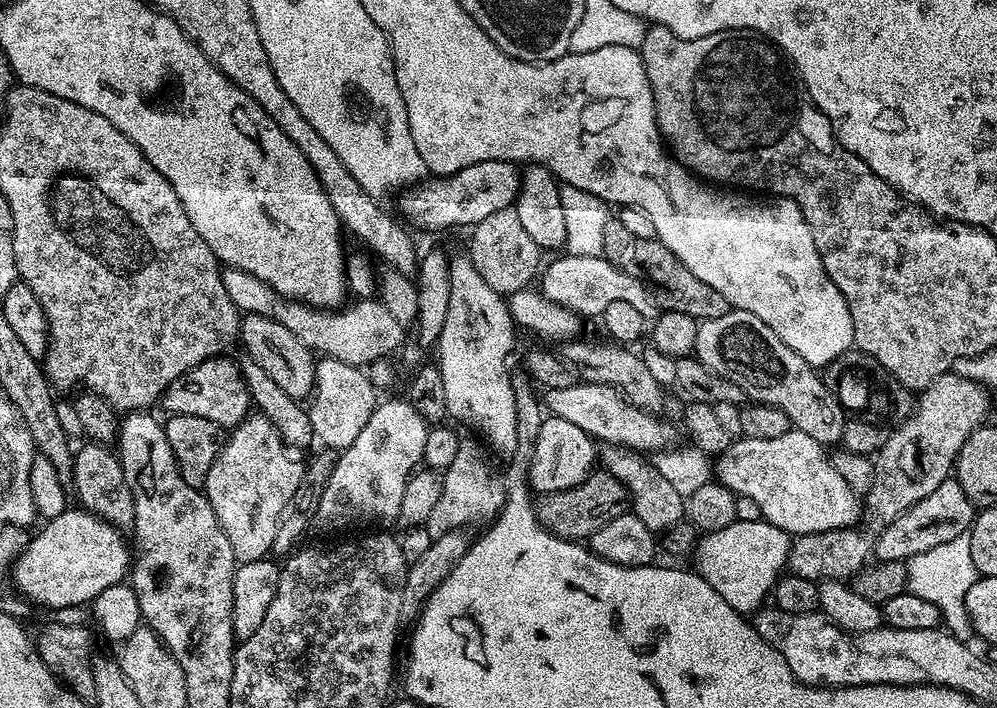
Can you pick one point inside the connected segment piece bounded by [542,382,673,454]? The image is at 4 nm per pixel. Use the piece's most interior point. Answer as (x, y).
(606, 416)

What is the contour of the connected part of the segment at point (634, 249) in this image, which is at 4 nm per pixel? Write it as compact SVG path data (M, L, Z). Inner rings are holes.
M610 218L606 222L606 230L602 234L602 250L604 259L610 261L618 270L638 278L644 284L651 286L653 289L661 288L664 292L656 292L654 303L657 309L666 312L677 312L678 314L690 314L690 318L697 321L709 320L710 318L722 318L730 310L730 305L714 286L706 286L702 278L694 278L661 240L651 240L650 238L637 238L622 226L619 218Z

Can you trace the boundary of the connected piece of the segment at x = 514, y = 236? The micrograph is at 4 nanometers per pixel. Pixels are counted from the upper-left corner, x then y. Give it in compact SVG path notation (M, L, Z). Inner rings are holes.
M515 207L498 210L498 214L490 214L490 218L482 218L471 232L472 241L466 248L466 255L472 259L474 270L482 274L490 290L509 294L529 287L537 279L542 268L542 249L536 245L534 238L530 238L530 234L526 234Z

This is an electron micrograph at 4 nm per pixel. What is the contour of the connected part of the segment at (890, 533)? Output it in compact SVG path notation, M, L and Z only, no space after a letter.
M954 478L942 482L922 502L914 502L910 510L898 514L890 526L881 530L876 538L874 556L877 561L907 561L914 554L922 554L922 550L930 550L934 546L942 546L942 542L950 542L950 538L965 535L971 529L974 519L974 505L964 493L964 487Z

